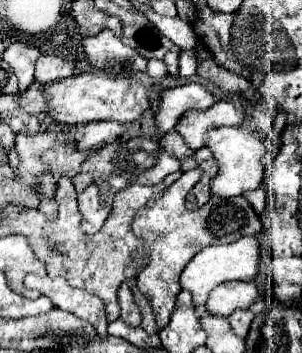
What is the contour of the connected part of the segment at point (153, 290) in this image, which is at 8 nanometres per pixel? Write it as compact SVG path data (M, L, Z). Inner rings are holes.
M201 168L183 172L183 176L167 190L167 194L159 196L155 202L147 204L133 220L135 222L133 232L147 240L147 246L151 252L149 264L137 276L137 286L151 300L153 312L155 312L161 328L169 322L173 308L175 308L177 294L181 292L179 276L181 276L183 268L189 264L189 260L199 250L203 250L205 246L211 246L211 244L231 244L243 236L253 236L261 230L261 220L259 220L257 212L243 196L235 196L235 198L227 198L227 200L219 198L219 196L211 196L205 206L201 206L197 210L189 210L185 206L185 202L187 202L185 198L189 194L189 190L195 186L195 182L199 180L199 172L201 172Z

